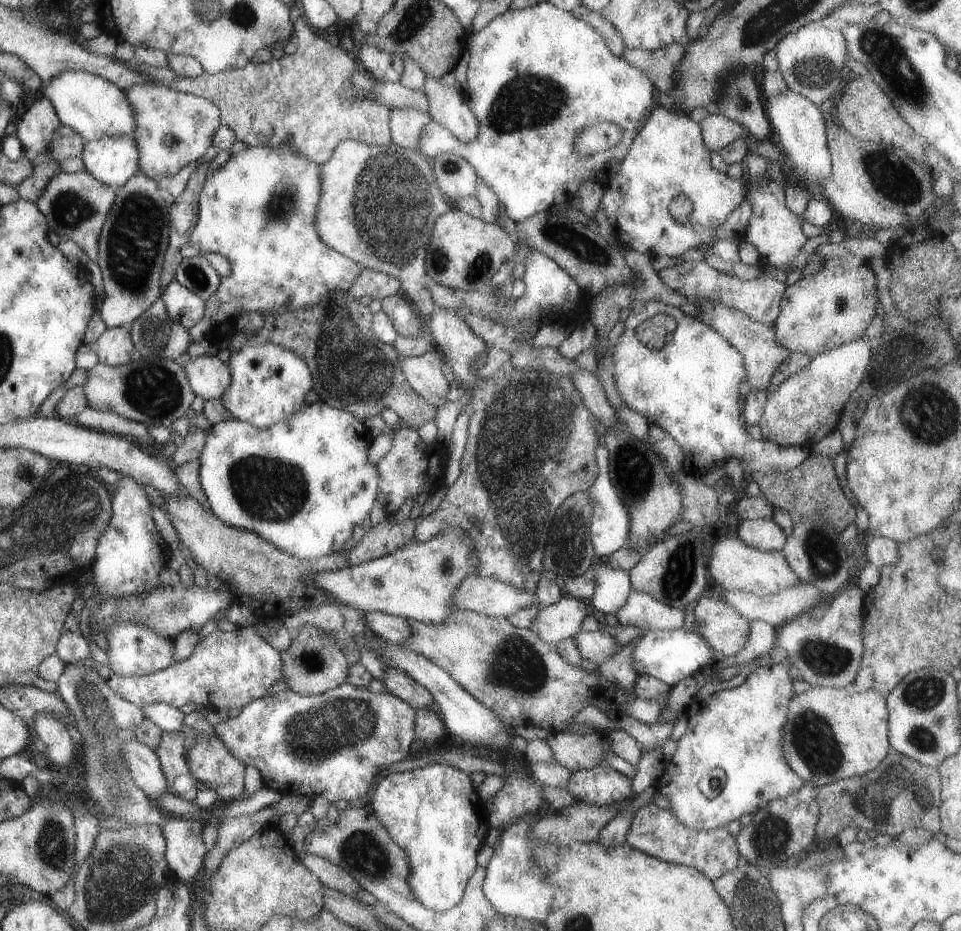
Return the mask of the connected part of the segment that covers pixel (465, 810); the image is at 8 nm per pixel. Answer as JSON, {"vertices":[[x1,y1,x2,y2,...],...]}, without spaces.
{"vertices":[[428,764,416,770,390,773,375,788,370,807,390,838,405,850,414,898,441,913,456,906,475,873,476,855,490,829,488,810,470,775,446,764]]}

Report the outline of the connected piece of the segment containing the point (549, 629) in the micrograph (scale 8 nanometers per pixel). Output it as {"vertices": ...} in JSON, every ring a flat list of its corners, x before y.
{"vertices":[[563,594,557,602,542,606,529,629,545,643,557,645,561,640,573,637,586,618,586,605,582,600]]}

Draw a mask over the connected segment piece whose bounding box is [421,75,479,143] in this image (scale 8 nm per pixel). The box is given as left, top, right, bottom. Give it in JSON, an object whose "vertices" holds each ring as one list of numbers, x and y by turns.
{"vertices":[[430,75,425,76,421,90,427,98,432,121,448,129,460,142,469,143,476,138,477,118,458,90]]}

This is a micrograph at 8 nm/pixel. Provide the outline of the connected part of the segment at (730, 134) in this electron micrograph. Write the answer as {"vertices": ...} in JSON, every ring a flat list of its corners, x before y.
{"vertices":[[709,114,700,123,701,135,710,152,718,152,745,135,742,125,720,114]]}

